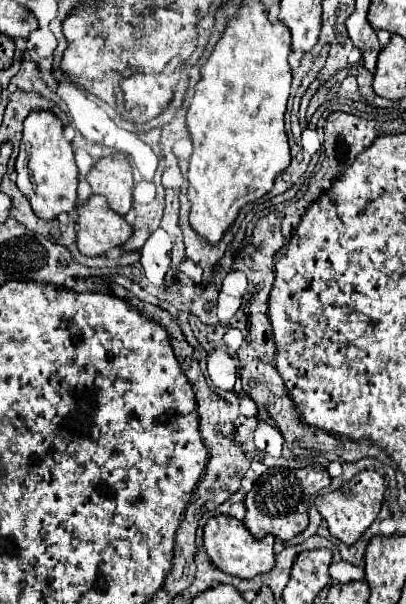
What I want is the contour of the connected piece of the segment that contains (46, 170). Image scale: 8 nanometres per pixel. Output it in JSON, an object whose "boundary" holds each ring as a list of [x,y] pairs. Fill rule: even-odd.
{"boundary":[[[31,111],[23,123],[23,139],[17,157],[17,187],[31,201],[37,217],[53,221],[59,213],[69,213],[77,201],[77,165],[71,143],[63,135],[63,123],[51,111]]]}

